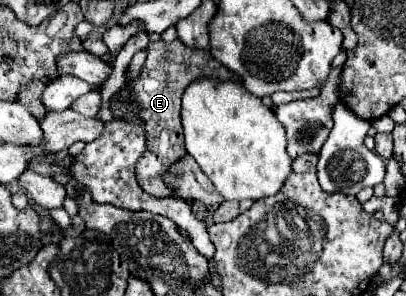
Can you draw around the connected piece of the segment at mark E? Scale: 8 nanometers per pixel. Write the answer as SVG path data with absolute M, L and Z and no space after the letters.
M163 40L151 42L147 50L147 60L135 80L125 74L123 90L129 90L129 98L115 94L111 100L111 112L115 118L125 120L129 112L133 112L147 136L147 152L137 160L135 176L139 186L155 196L155 198L177 198L177 192L163 182L165 172L171 164L179 162L187 152L183 144L183 126L181 126L181 96L187 84L195 78L223 78L223 80L239 80L233 72L229 72L223 64L219 64L209 50L187 48L181 40L165 44Z

